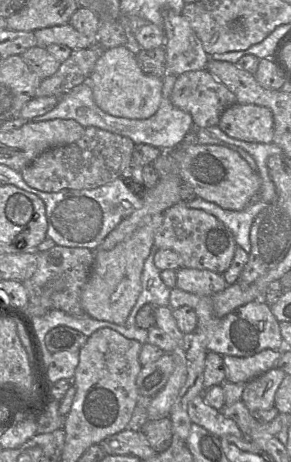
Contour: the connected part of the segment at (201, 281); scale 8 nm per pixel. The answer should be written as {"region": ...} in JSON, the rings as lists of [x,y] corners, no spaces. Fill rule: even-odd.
{"region":[[[180,268],[176,271],[179,289],[199,296],[213,296],[229,286],[222,274],[210,270]]]}

